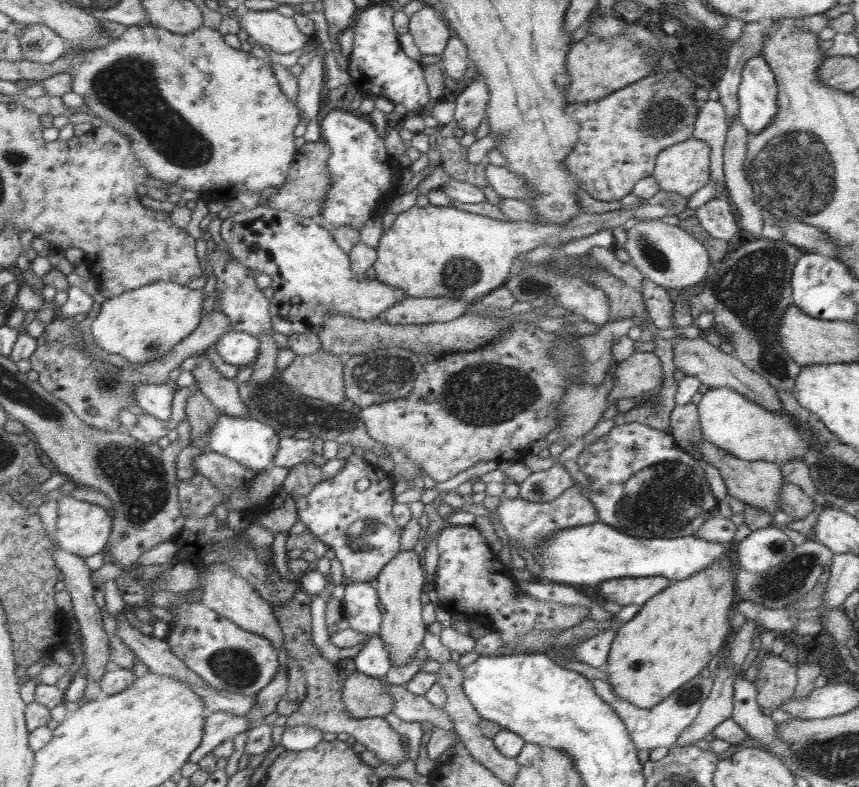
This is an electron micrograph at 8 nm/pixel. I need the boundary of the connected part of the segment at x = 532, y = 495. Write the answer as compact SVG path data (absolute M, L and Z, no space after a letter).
M554 462L554 465L547 470L530 474L522 484L519 484L518 494L528 501L550 502L568 488L576 486L567 468Z

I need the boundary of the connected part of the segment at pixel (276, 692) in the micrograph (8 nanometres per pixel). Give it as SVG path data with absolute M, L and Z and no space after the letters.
M279 667L277 674L257 694L257 706L246 715L251 728L264 721L267 715L275 712L277 703L284 697L288 690L289 677L286 670Z

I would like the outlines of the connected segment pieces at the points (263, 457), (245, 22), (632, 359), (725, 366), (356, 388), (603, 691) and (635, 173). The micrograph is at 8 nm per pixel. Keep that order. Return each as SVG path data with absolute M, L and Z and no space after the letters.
M221 413L216 420L216 424L208 430L208 448L203 452L214 451L218 454L227 456L232 460L260 473L267 470L274 462L274 456L279 450L280 436L274 429L266 423L254 420L252 418L236 418Z
M221 3L218 12L234 16L250 38L274 52L290 54L309 44L310 38L298 30L294 17L284 16L276 10L232 9Z
M636 351L617 363L616 380L608 402L619 398L643 398L656 391L663 381L660 359L648 351Z
M702 335L694 340L687 338L672 340L674 342L674 365L682 370L684 374L696 377L707 388L728 387L743 394L744 397L752 402L756 402L758 406L766 408L768 412L776 412L780 414L784 410L782 400L778 397L775 388L762 377L762 375L754 372L749 366L746 366L734 354L720 352L718 348L709 344Z
M378 348L344 359L343 381L345 398L364 408L410 394L416 376L422 372L423 357L406 348Z
M700 674L680 686L678 690L674 690L655 706L644 709L634 706L628 700L619 698L612 691L609 682L603 682L600 679L592 679L590 682L596 695L604 700L615 711L615 714L618 714L637 751L646 750L650 752L656 748L670 749L678 741L680 734L692 725L692 722L699 716L701 705L712 691L713 676L704 678Z
M680 70L654 72L620 90L607 94L597 101L574 103L574 119L580 123L580 140L562 163L580 178L580 188L591 198L610 202L621 200L632 193L638 180L652 176L656 166L656 156L665 148L692 139L694 124L699 114L699 102L692 98L697 90L696 83L690 81Z

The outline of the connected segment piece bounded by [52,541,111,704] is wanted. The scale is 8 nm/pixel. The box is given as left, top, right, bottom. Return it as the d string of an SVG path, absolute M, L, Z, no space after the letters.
M57 541L56 550L52 552L52 557L56 559L56 567L60 569L60 572L64 573L65 591L71 596L74 618L76 618L78 626L80 626L80 634L82 634L82 640L84 640L83 664L86 666L88 674L85 676L87 684L81 698L84 699L84 703L88 704L107 697L102 691L100 682L107 669L111 667L108 660L110 658L110 651L108 651L110 650L110 635L104 631L101 609L94 601L95 587L91 581L93 571L86 565L84 558L64 550Z

